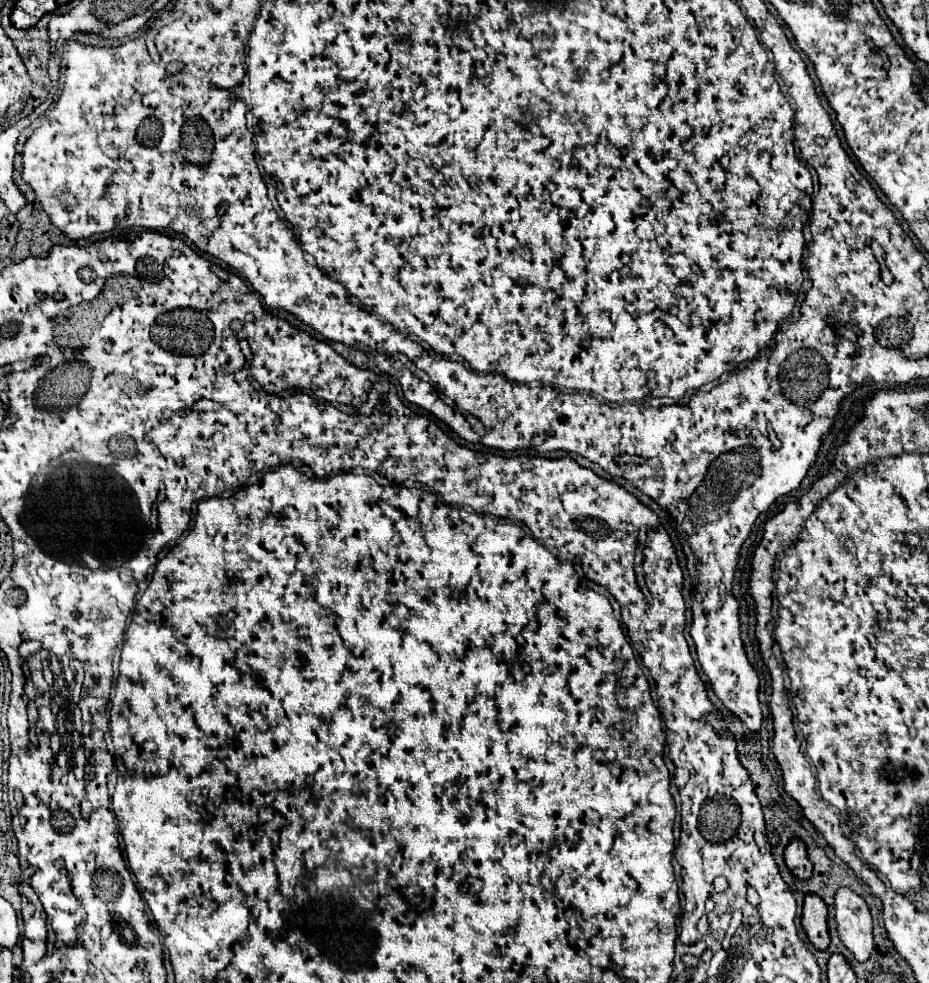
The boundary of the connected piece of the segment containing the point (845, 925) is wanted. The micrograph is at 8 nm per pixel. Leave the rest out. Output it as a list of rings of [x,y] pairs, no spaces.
[[[842,887],[834,897],[834,917],[840,941],[856,957],[856,961],[868,961],[874,949],[872,941],[872,917],[866,901]]]

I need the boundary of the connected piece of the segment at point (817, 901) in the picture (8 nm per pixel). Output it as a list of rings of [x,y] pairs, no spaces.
[[[806,895],[804,905],[802,905],[802,927],[810,943],[820,951],[826,951],[830,945],[826,915],[828,915],[826,903],[816,895]]]

